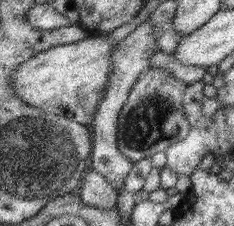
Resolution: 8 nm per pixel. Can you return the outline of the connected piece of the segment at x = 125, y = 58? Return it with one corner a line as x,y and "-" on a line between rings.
145,18
135,29
117,42
117,47
111,51
111,71
107,75
107,83
103,89
103,95
97,103
94,118
90,121
91,151
88,167
96,174
103,176
116,191
122,187
125,177
130,172
131,163
123,154
119,153
116,146
116,124
123,103
127,100
129,90
135,79
149,66
149,55
153,55
155,48
155,36
153,36
153,22
151,18

